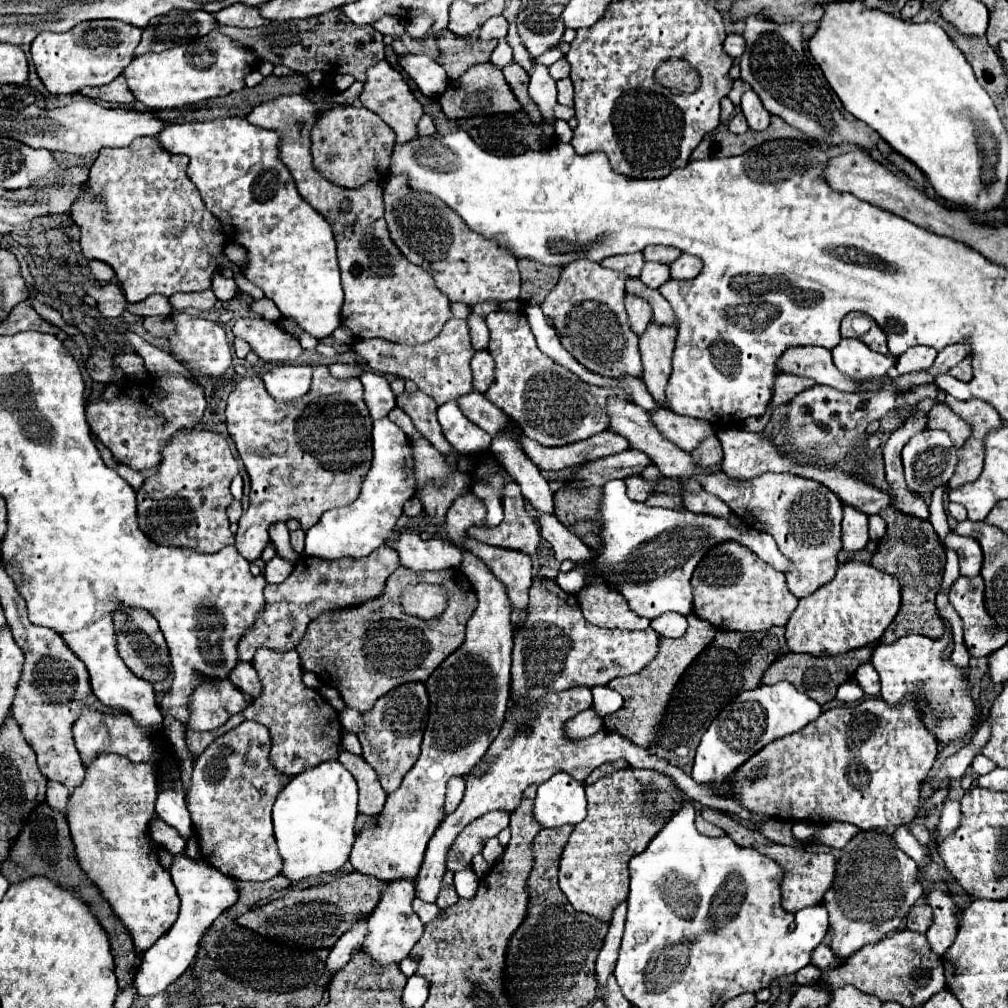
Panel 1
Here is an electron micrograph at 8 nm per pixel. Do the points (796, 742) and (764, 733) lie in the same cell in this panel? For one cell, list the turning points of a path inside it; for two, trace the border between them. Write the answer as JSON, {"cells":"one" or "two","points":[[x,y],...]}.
{"cells":"two","points":[[750,757],[758,753],[765,745],[775,741],[775,739],[796,733],[805,727],[807,723],[814,721]]}

